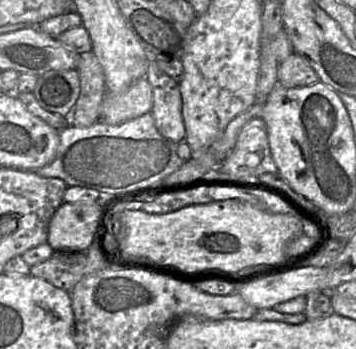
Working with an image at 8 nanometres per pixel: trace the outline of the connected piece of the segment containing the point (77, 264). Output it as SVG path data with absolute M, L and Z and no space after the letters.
M54 252L47 260L30 267L30 275L71 292L85 276L85 252Z

